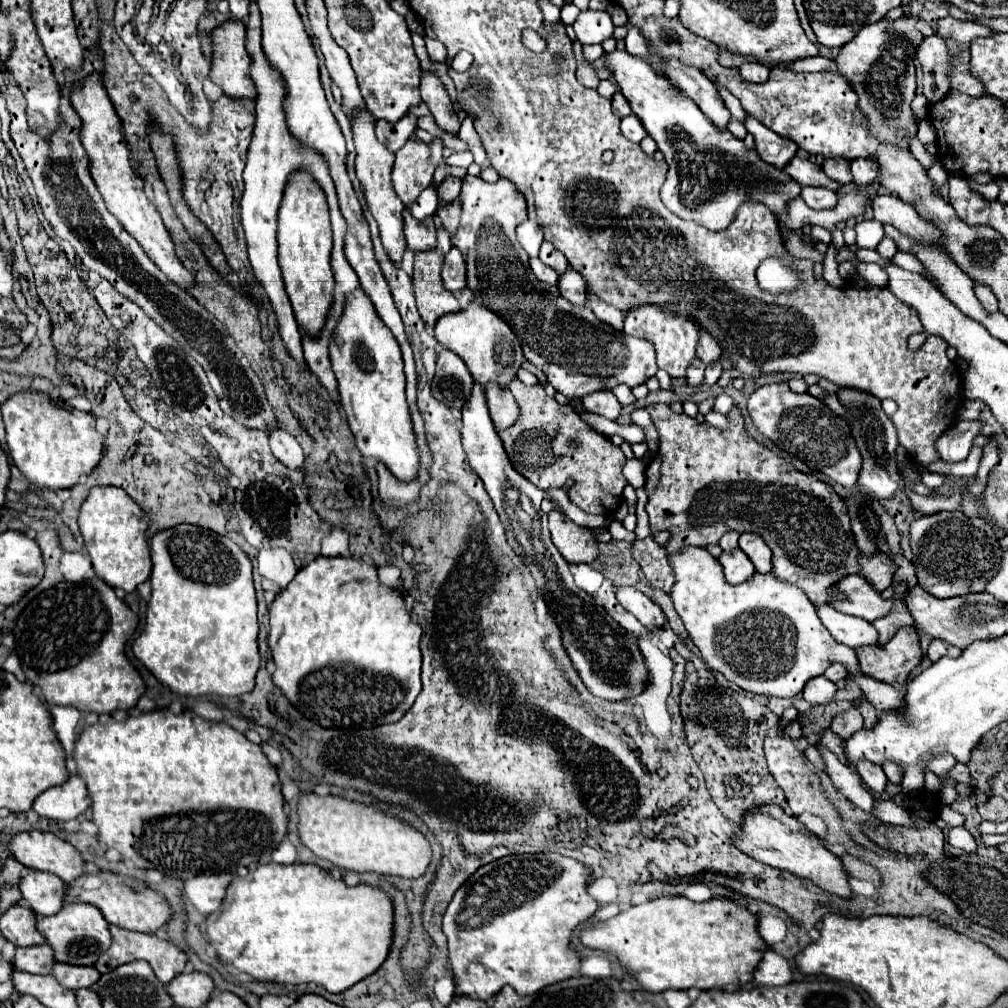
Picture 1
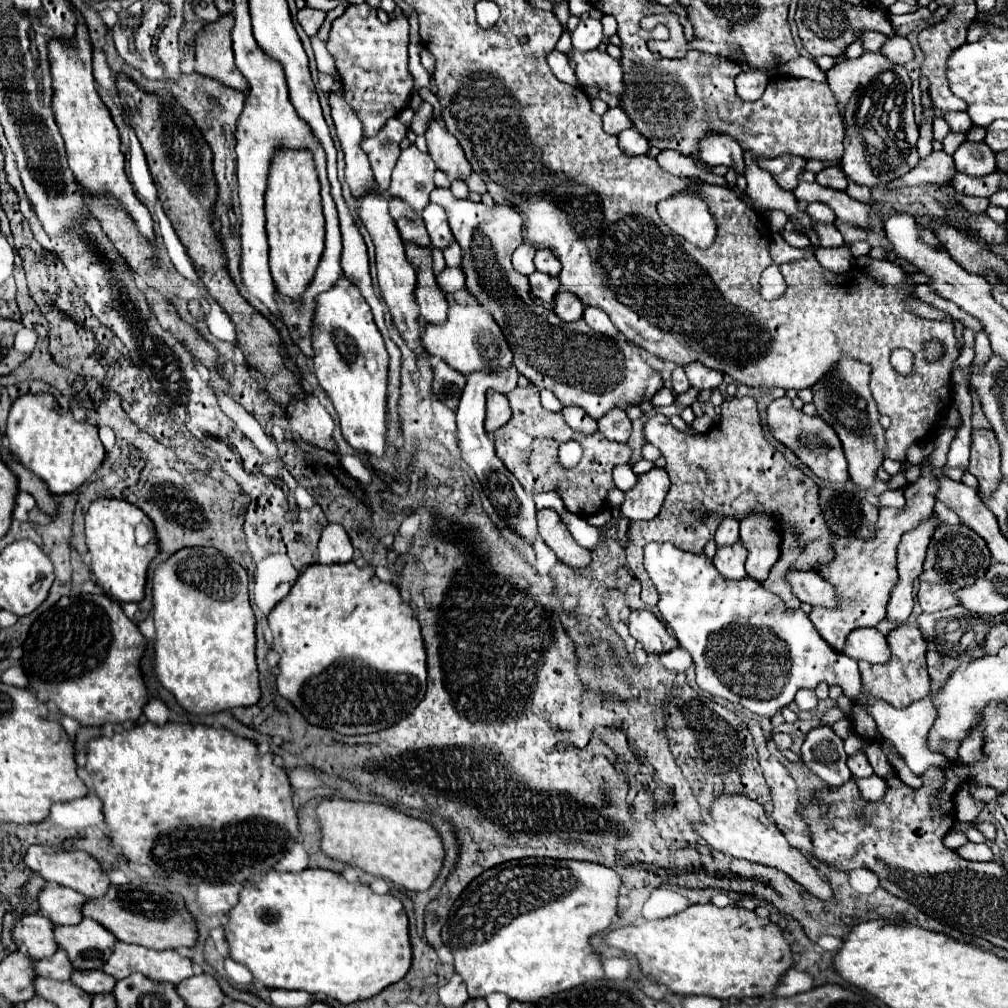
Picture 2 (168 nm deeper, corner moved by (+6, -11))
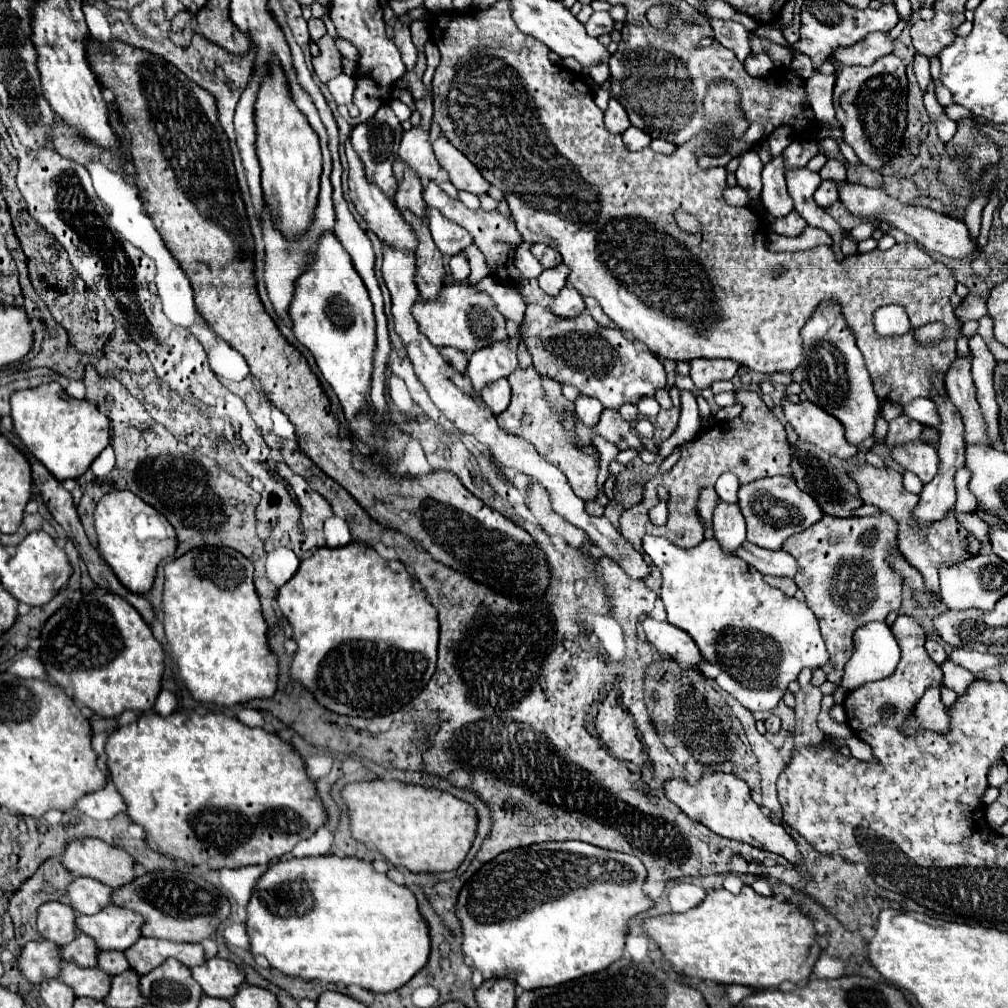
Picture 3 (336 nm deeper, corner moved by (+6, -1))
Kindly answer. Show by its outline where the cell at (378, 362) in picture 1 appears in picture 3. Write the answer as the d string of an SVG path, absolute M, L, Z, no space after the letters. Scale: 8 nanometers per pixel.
M334 235L322 237L322 245L318 245L318 261L314 261L314 265L310 265L298 279L294 301L290 305L290 325L298 341L314 355L322 377L336 391L346 419L350 421L352 417L362 415L368 405L374 369L376 321L366 287Z

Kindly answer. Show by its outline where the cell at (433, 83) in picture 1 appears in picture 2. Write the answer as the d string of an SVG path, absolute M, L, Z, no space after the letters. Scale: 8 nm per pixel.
M430 121L430 127L426 131L426 141L432 161L440 171L448 175L450 181L466 181L470 177L472 167L466 161L462 147L440 121Z

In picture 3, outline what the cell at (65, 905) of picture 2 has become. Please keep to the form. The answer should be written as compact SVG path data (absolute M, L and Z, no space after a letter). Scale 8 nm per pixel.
M76 877L66 887L68 905L76 913L84 913L84 915L94 915L98 909L110 905L110 893L112 889L108 885L102 885L100 881L94 881L90 877L88 879Z

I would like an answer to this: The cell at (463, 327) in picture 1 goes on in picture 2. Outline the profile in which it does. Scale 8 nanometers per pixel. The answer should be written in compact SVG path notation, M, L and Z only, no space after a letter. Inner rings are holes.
M452 305L448 319L442 325L428 323L422 335L422 345L430 355L444 359L452 369L470 375L472 371L500 371L512 363L512 351L502 335L502 329L490 313L480 305ZM486 361L490 361L486 365Z

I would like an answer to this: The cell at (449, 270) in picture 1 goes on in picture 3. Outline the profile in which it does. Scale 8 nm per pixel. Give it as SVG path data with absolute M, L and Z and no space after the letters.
M454 255L454 257L450 259L450 273L452 273L452 277L454 277L456 281L466 281L468 275L470 275L470 267L468 267L466 257Z

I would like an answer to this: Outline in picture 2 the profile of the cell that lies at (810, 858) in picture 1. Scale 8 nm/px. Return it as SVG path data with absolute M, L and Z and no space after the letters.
M720 795L714 799L712 807L710 807L710 823L706 821L698 821L692 823L692 829L708 841L708 845L712 845L714 849L728 853L732 857L738 859L748 859L754 863L762 863L768 867L778 867L780 871L784 871L786 875L790 875L796 883L804 885L812 895L816 895L818 899L826 901L832 897L832 889L828 885L826 879L818 877L816 869L810 865L810 861L796 849L792 847L786 837L776 829L776 825L768 819L760 819L760 815L766 815L764 809L748 799L746 795Z

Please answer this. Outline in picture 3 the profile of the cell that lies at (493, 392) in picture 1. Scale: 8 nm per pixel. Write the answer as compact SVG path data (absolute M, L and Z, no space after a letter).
M498 379L490 385L486 385L486 389L482 391L482 399L492 409L494 415L502 413L510 403L510 385L508 385L508 381Z

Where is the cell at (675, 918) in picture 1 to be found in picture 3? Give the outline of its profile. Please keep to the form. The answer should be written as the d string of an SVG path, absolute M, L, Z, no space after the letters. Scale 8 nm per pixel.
M742 887L738 895L726 889L708 891L706 899L688 909L686 913L668 913L658 917L648 917L642 921L644 933L656 941L666 961L672 969L686 977L698 977L714 983L734 983L746 985L754 989L772 989L784 981L800 983L810 977L812 963L820 955L820 947L814 943L816 931L812 927L812 919L804 915L800 909L792 909L790 903L780 903L774 897L762 897L752 887Z

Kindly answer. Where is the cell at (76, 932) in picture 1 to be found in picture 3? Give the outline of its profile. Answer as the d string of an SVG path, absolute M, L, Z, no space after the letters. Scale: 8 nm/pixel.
M108 905L102 911L98 911L96 915L90 915L90 917L78 915L76 927L78 927L78 931L82 931L94 939L98 951L124 951L140 937L138 929L142 927L142 917L138 917L136 913L126 913L126 909L114 909L112 905Z

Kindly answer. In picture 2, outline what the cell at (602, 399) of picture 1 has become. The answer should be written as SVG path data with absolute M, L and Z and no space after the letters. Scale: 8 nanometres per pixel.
M612 409L608 415L604 415L598 421L598 431L604 433L606 439L626 443L628 437L630 437L630 433L632 433L632 421L628 419L626 411Z

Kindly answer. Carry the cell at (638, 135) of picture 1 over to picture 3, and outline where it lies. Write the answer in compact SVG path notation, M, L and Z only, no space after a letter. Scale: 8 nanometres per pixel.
M628 127L622 133L622 137L624 137L624 143L630 151L640 151L640 149L648 147L650 141L652 141L652 137L648 133L644 133L642 129L638 129L638 127Z

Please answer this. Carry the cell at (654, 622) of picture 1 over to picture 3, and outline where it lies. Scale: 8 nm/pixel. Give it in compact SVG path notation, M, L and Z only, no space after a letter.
M652 617L642 619L642 627L646 633L646 639L662 653L680 663L680 667L696 669L702 661L702 655L698 653L698 647L694 645L692 637L686 635L682 629L666 623L656 621Z

